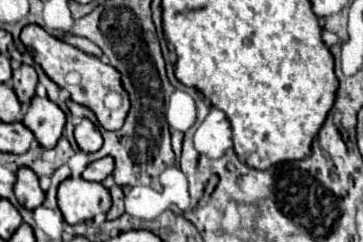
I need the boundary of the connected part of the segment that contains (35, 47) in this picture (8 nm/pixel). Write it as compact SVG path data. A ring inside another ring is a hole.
M26 25L20 33L20 39L22 43L26 45L28 53L34 57L34 61L44 69L44 73L60 87L60 89L66 89L70 93L70 99L74 103L80 103L84 107L88 107L98 123L108 129L108 131L116 131L124 125L124 119L128 115L128 109L130 109L130 101L128 101L128 93L124 93L122 85L120 85L120 73L116 73L116 69L112 69L112 65L106 65L102 63L98 57L92 57L92 55L86 55L82 53L80 49L52 37L50 33L46 33L40 25ZM108 93L118 93L120 99L122 99L122 105L116 107L116 109L110 109L106 107L106 95Z

